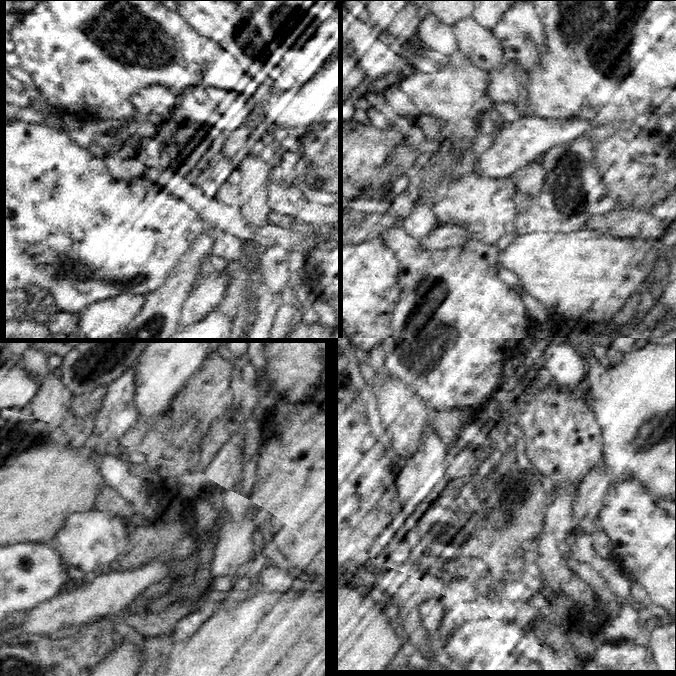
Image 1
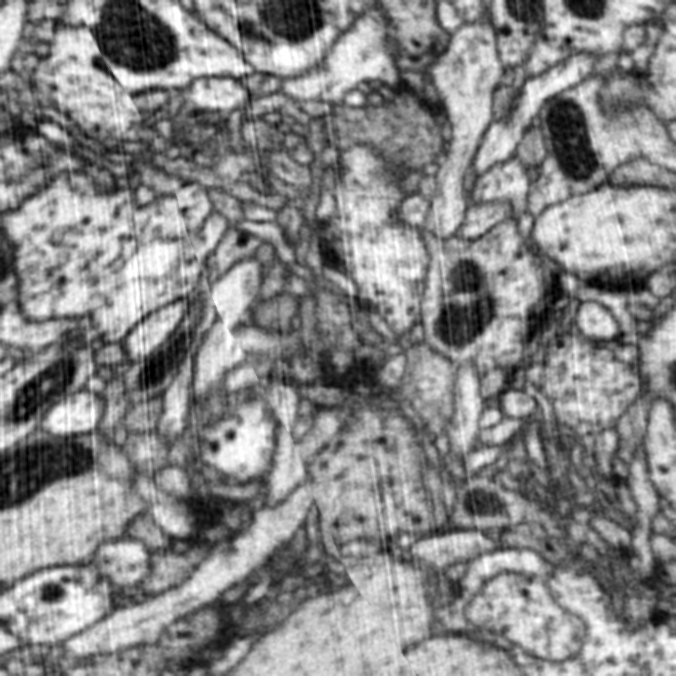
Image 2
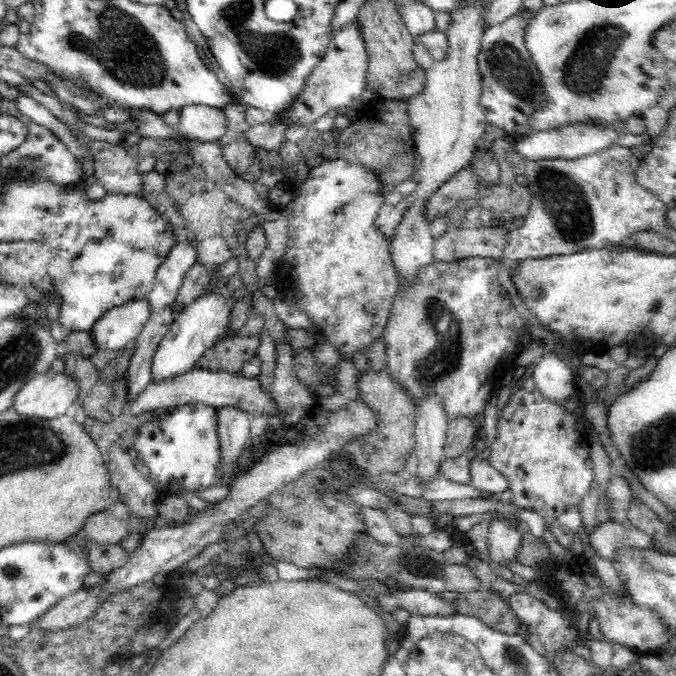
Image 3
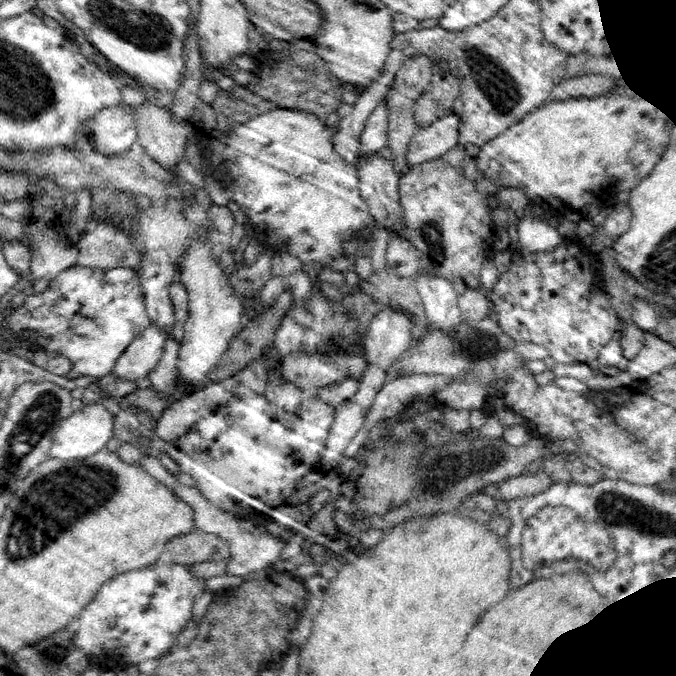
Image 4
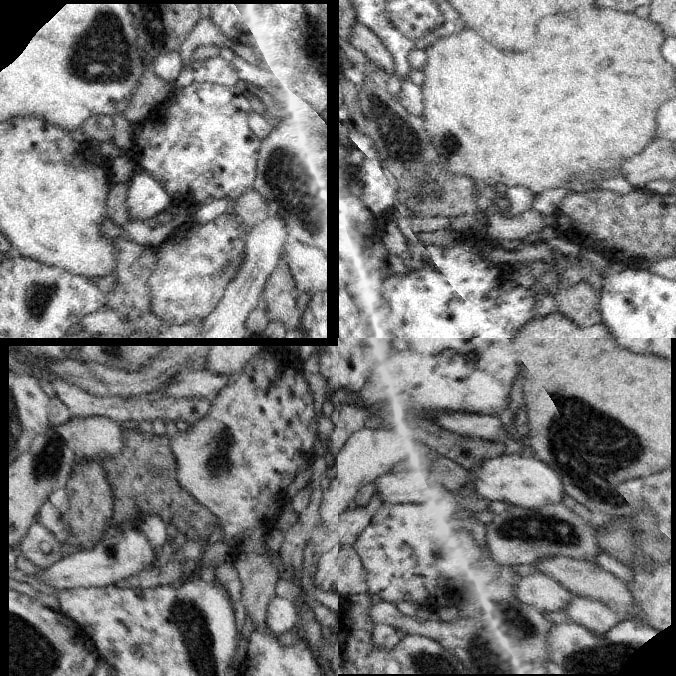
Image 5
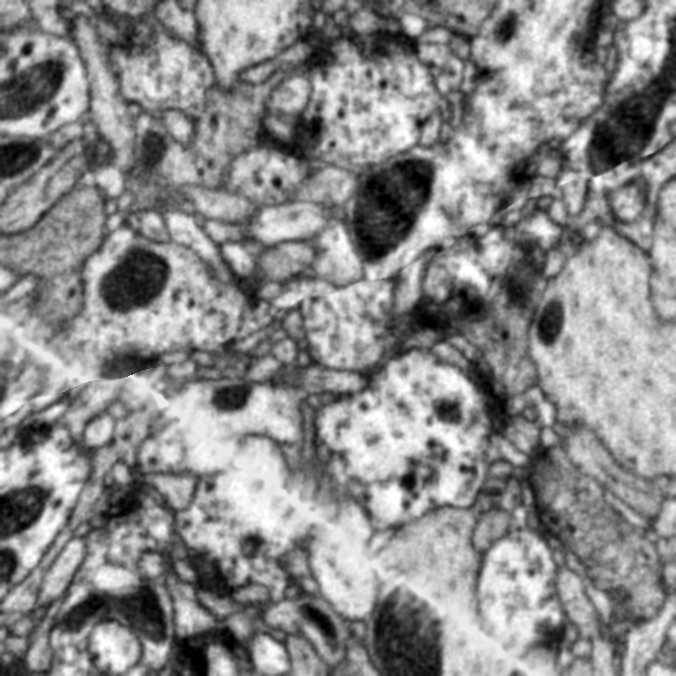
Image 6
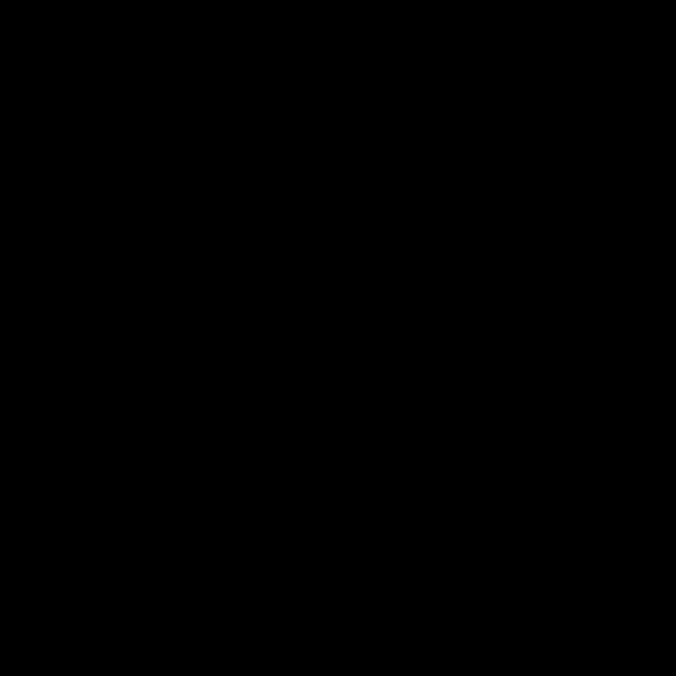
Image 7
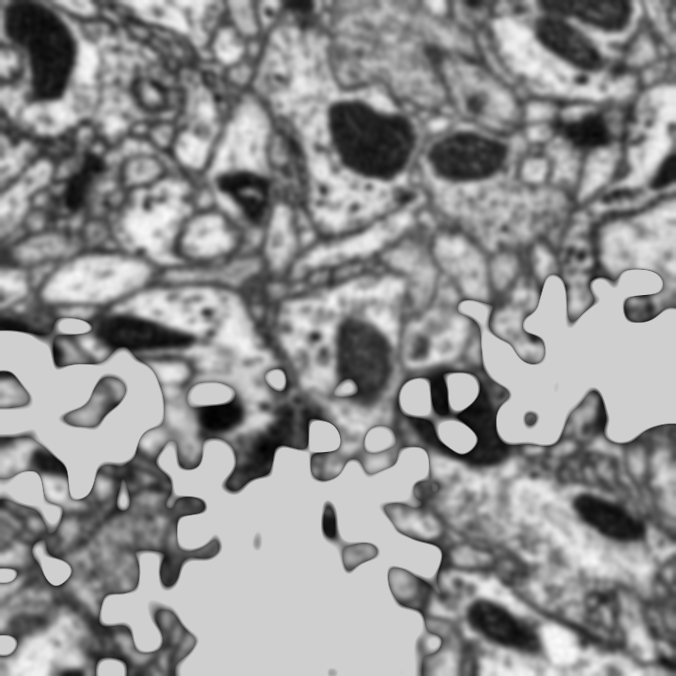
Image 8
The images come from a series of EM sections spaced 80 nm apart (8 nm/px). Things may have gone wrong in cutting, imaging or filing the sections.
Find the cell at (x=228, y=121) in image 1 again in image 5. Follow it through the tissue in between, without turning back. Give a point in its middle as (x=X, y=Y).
(x=282, y=617)

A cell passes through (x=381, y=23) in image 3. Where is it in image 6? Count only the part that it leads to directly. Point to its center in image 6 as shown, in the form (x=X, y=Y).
(x=23, y=208)

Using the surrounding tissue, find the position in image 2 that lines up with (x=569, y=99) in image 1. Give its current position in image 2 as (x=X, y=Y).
(x=556, y=53)

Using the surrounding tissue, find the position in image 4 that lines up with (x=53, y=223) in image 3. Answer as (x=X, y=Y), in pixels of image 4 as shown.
(x=24, y=315)

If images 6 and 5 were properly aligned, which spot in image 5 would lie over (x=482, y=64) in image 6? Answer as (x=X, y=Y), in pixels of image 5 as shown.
(x=227, y=40)

